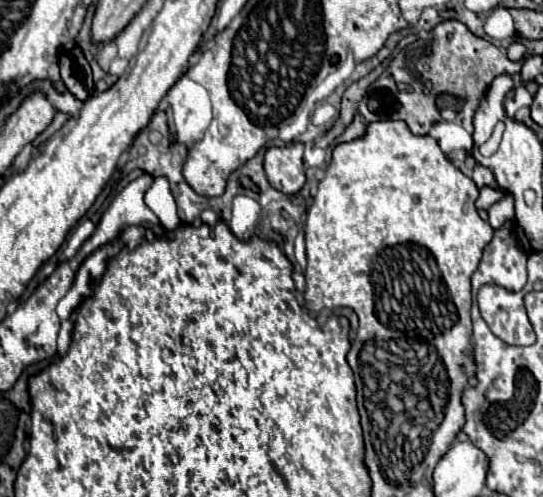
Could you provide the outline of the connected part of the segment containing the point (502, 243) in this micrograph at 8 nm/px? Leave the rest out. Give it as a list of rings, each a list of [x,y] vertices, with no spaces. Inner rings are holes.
[[[513,221],[495,229],[491,243],[483,249],[481,263],[471,277],[473,297],[485,283],[501,285],[509,291],[521,291],[527,281],[527,257],[515,235]]]

